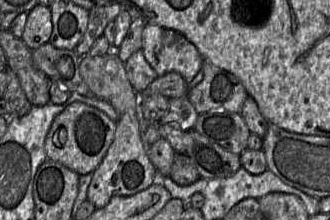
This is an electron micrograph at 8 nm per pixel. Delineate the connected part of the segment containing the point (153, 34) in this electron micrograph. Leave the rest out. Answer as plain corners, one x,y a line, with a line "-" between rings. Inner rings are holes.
146,24
142,50
158,76
177,72
188,84
202,68
203,57
196,46
175,30

